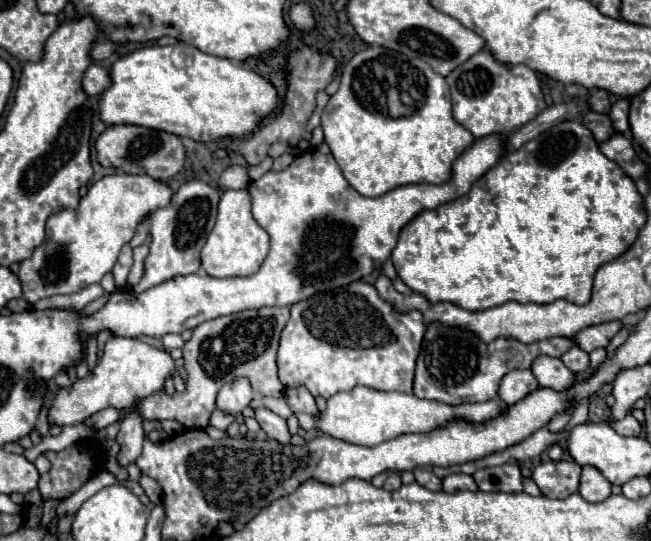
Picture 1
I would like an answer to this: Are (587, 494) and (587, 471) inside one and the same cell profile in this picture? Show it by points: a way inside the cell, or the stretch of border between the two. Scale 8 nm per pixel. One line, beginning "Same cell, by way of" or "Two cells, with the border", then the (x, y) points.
Same cell, by way of (595, 482)

